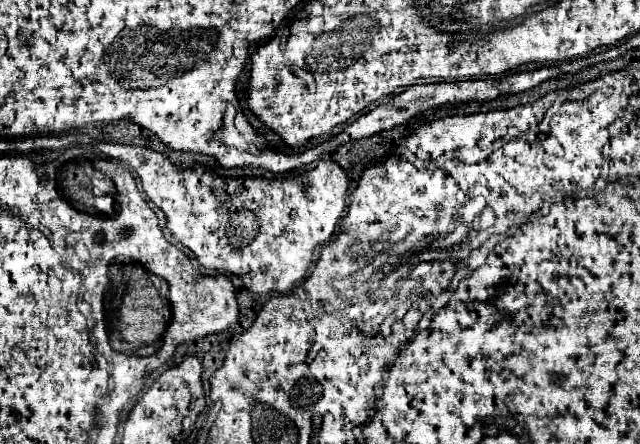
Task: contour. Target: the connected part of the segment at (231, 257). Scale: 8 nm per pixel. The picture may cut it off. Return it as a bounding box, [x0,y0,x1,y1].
[102,144,348,294]

